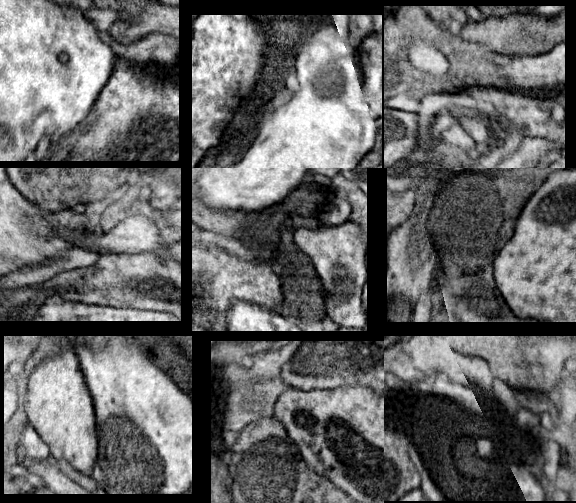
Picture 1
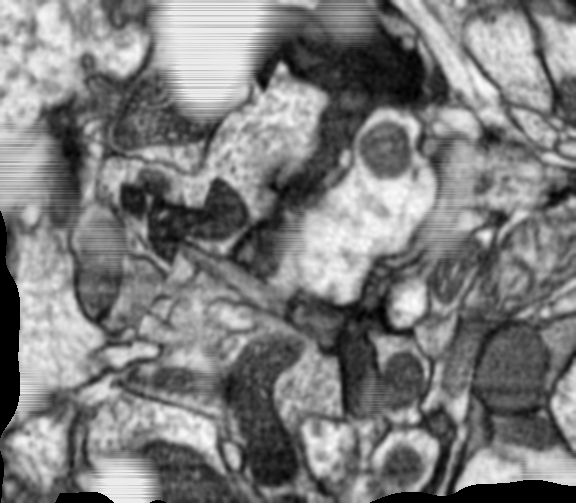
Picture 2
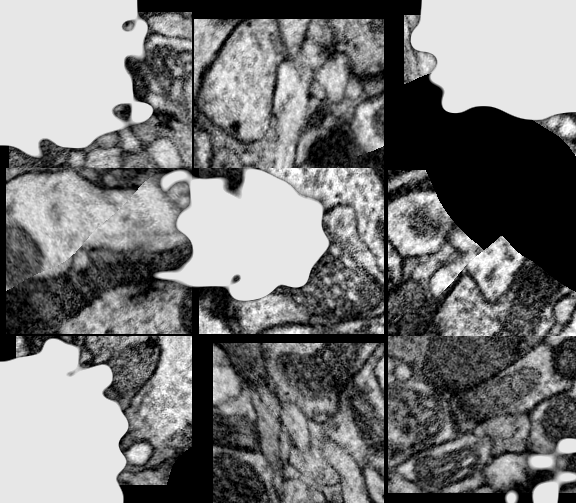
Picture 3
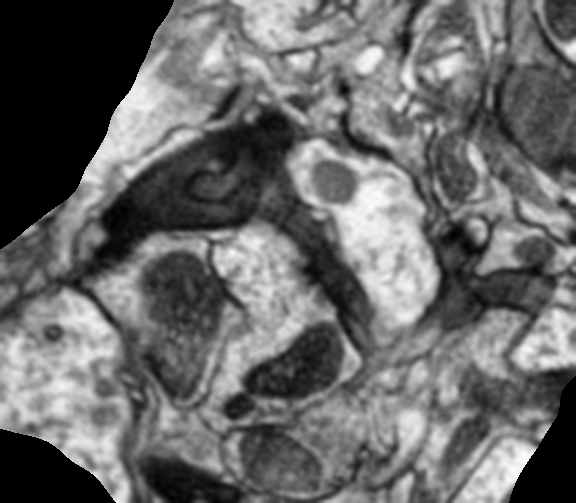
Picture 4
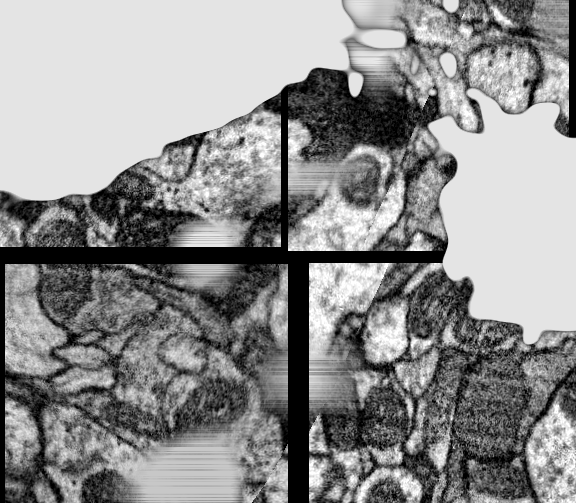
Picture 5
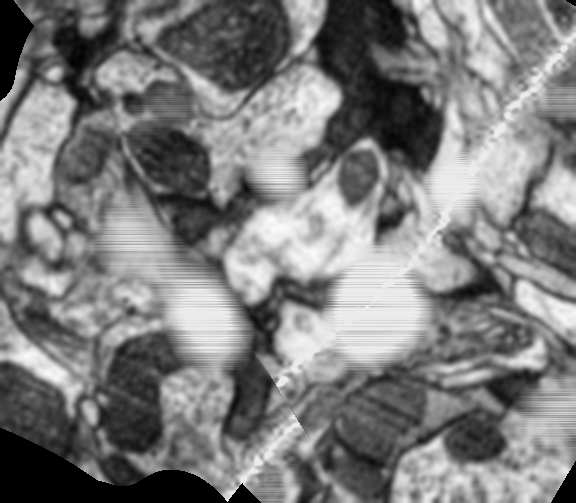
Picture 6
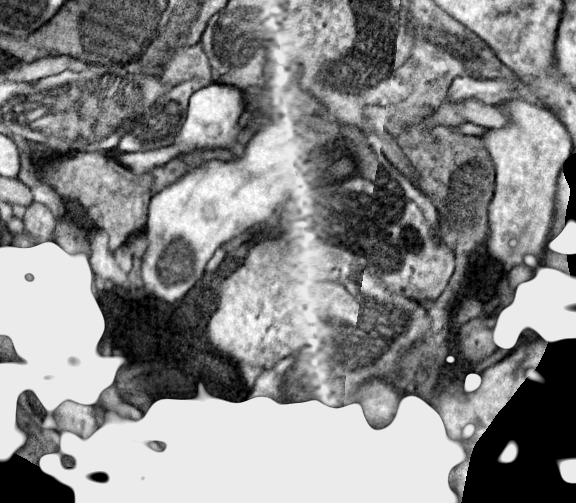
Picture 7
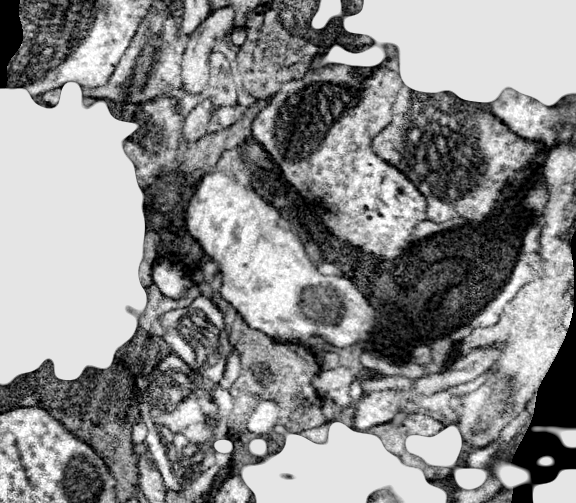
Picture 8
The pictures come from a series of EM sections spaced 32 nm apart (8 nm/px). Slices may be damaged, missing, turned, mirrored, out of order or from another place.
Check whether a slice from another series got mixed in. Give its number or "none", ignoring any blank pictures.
none

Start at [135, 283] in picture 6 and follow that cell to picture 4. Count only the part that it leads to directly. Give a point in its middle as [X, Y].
[418, 376]

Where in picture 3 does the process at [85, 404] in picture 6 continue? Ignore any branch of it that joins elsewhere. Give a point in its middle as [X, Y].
[563, 308]

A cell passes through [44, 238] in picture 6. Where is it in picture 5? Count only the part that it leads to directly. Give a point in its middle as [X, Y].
[86, 356]

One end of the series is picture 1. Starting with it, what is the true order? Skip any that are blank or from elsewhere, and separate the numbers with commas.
1, 4, 8, 3, 2, 5, 7, 6

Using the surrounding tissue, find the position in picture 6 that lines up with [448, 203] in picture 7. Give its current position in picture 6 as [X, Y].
[107, 150]

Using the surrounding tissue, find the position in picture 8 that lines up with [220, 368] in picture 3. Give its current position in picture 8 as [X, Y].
[204, 203]

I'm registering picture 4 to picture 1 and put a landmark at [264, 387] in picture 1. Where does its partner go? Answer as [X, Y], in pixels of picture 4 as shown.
[190, 431]

